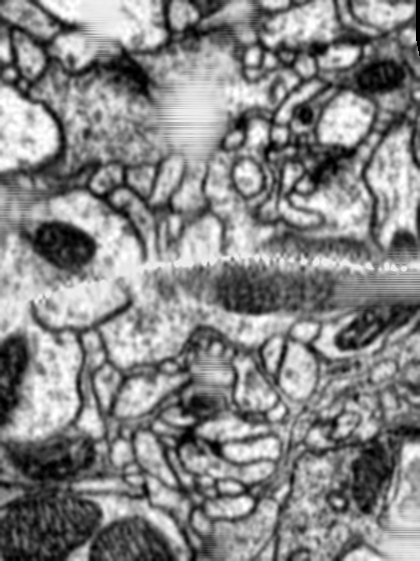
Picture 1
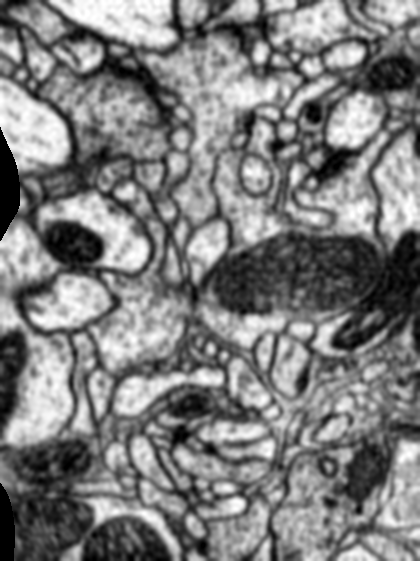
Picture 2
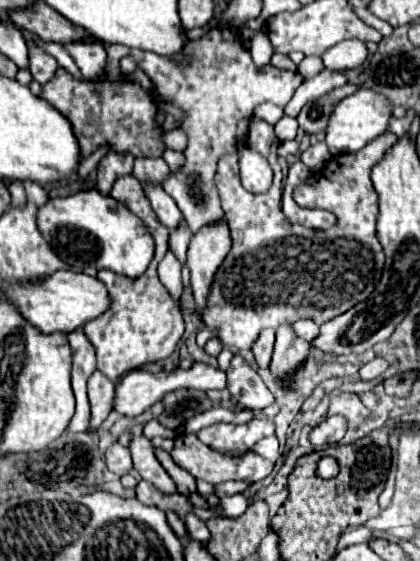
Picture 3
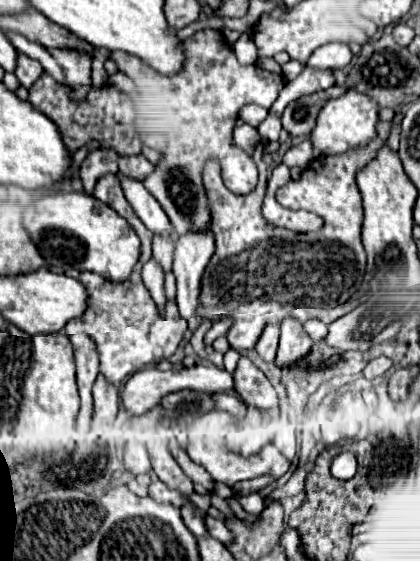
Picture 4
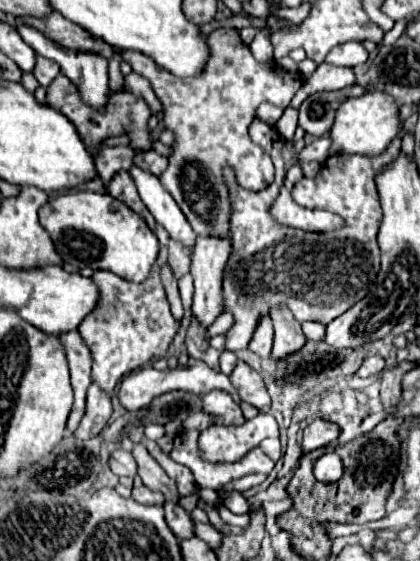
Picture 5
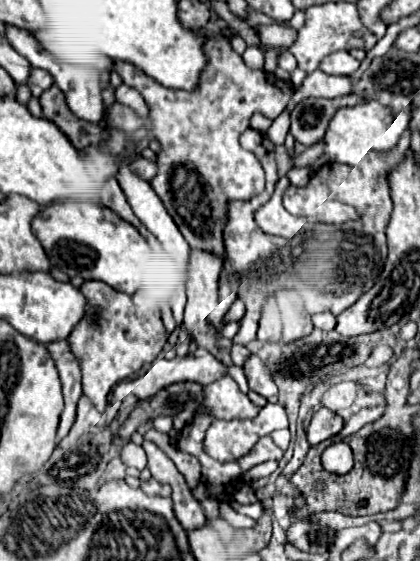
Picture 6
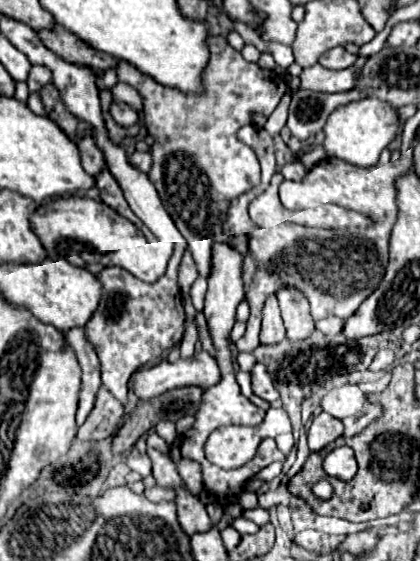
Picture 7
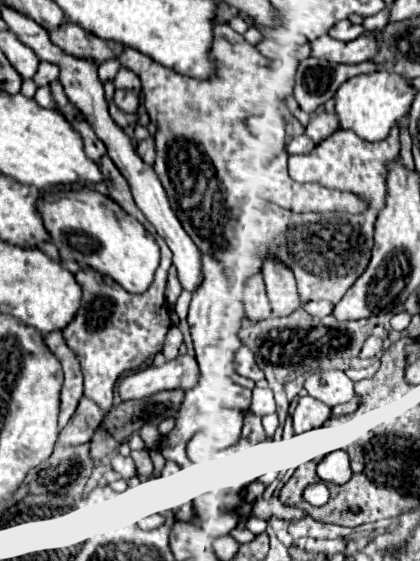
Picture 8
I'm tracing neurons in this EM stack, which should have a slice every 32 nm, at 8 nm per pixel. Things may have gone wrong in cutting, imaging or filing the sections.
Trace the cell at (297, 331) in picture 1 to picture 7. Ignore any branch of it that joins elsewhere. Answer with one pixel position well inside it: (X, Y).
(331, 325)

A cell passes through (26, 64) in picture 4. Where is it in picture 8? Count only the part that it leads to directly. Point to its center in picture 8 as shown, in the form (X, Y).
(48, 73)

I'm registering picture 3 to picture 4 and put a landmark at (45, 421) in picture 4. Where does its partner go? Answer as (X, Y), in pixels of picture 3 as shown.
(39, 418)

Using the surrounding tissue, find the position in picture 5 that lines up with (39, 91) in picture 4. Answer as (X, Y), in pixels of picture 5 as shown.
(55, 90)

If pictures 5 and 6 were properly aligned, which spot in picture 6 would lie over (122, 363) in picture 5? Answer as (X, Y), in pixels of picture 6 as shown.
(113, 372)

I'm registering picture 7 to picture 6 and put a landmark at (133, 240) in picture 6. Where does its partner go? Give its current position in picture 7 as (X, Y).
(131, 235)

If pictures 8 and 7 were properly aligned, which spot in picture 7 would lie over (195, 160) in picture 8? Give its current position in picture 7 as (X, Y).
(190, 166)

